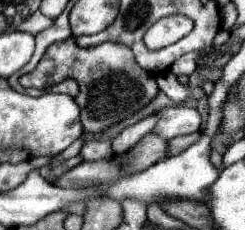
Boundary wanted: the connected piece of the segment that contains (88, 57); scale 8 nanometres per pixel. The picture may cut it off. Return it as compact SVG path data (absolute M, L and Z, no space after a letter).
M76 42L52 44L46 50L44 60L30 74L20 76L20 84L24 88L46 90L47 85L58 84L66 78L74 78L80 86L76 104L82 110L80 120L84 132L102 132L104 128L128 118L130 114L136 114L158 94L154 76L136 64L128 46L114 42L104 42L90 48L78 48Z

